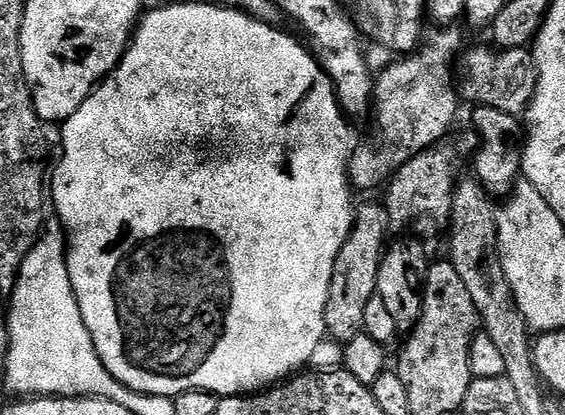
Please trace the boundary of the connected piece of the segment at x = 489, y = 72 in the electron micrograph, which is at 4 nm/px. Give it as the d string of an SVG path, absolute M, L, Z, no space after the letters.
M473 47L470 51L468 48L464 52L460 60L461 73L459 69L460 98L477 107L490 107L499 109L499 113L524 116L537 88L537 62L533 60L532 50L523 47L489 47Z

